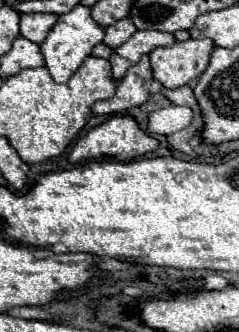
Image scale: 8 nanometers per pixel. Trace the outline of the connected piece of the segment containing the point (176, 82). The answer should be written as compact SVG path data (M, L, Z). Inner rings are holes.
M185 40L175 42L169 48L155 48L149 54L153 78L165 88L179 88L193 84L201 72L209 66L213 52L213 40Z

